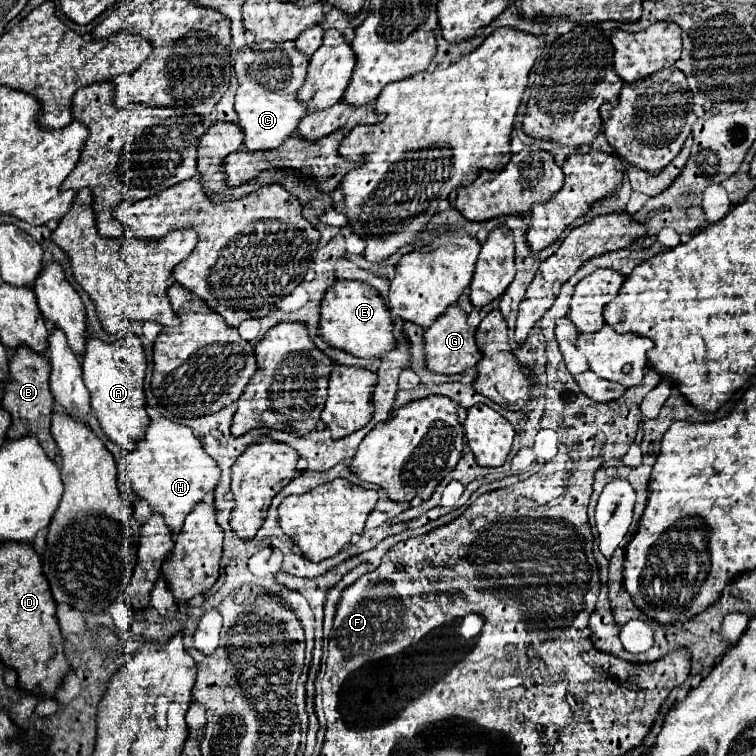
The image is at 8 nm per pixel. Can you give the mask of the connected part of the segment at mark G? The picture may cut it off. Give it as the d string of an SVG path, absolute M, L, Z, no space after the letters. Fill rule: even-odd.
M451 304L447 308L445 316L441 316L435 324L431 324L425 334L425 356L427 356L427 368L439 374L461 374L469 368L473 368L481 360L481 352L475 344L475 330L467 322L467 314L461 306Z

